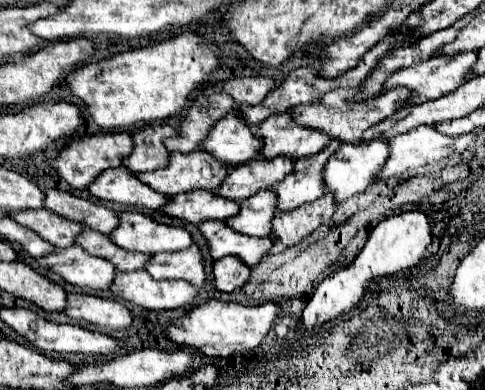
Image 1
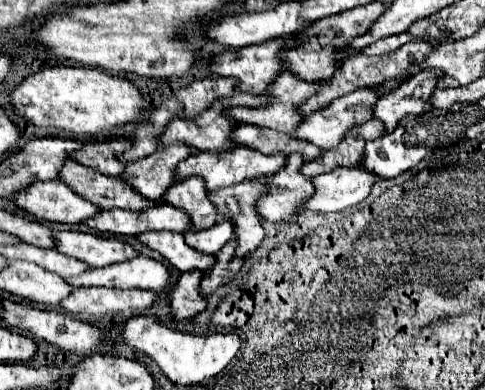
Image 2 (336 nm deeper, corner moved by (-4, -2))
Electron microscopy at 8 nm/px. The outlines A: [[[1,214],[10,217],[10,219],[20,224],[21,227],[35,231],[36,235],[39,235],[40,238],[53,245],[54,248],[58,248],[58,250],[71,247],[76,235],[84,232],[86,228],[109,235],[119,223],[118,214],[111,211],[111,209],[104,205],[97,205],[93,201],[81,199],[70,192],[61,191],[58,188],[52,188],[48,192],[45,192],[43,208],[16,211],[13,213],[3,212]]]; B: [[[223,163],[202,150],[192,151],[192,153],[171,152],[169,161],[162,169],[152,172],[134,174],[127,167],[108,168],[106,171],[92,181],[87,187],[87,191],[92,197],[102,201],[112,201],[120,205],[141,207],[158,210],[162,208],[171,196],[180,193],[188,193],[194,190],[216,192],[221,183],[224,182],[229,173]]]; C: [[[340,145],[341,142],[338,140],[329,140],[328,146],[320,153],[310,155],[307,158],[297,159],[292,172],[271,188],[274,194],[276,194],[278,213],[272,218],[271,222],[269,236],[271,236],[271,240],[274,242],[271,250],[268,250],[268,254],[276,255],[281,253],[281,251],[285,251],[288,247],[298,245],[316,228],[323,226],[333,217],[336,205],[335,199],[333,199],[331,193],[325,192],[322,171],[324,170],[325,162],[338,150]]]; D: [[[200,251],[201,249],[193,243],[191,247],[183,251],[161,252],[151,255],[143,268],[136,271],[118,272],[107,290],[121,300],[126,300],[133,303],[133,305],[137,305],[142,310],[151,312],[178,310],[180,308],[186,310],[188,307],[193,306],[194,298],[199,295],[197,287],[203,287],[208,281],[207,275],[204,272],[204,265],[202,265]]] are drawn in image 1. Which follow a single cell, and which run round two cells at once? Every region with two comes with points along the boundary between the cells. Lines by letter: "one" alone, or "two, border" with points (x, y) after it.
A: two, border (43, 208), (72, 221), (80, 222), (86, 227)
B: two, border (136, 174), (135, 176), (139, 180), (169, 197)
C: two, border (325, 194), (311, 202), (300, 204), (291, 210), (278, 213)
D: two, border (142, 268), (153, 278), (180, 279), (190, 282), (196, 288)

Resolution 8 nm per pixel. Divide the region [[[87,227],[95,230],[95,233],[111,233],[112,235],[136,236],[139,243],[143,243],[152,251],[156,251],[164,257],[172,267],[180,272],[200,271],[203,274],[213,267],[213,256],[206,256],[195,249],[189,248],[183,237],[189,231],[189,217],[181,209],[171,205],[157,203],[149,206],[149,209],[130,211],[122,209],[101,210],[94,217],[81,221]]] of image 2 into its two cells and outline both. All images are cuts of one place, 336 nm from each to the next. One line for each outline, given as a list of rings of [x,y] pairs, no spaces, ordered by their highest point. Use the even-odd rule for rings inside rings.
[[[163,203],[150,205],[149,209],[141,211],[118,208],[101,210],[81,223],[91,227],[95,233],[111,233],[116,236],[138,236],[139,233],[151,230],[181,234],[189,231],[189,217],[185,212]]]
[[[151,230],[139,233],[136,239],[162,255],[172,267],[176,267],[180,272],[197,270],[204,274],[213,267],[213,256],[206,256],[205,253],[189,248],[181,233]]]

